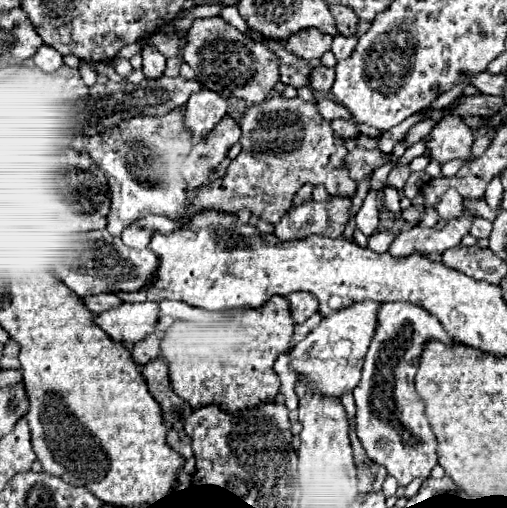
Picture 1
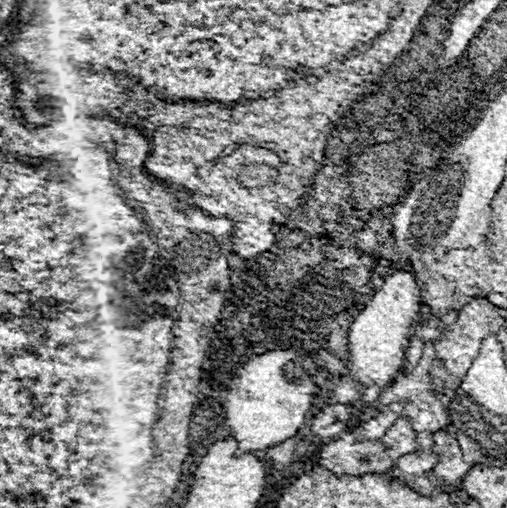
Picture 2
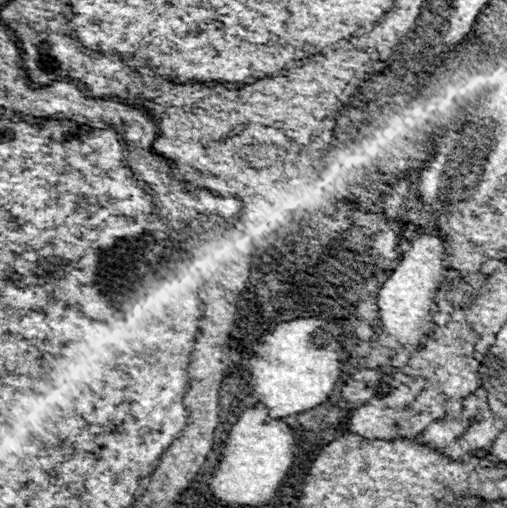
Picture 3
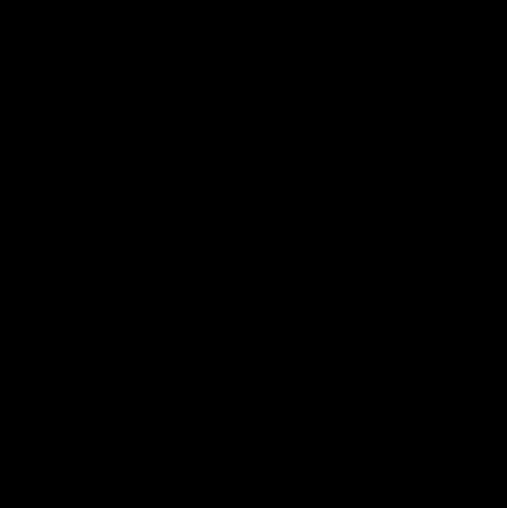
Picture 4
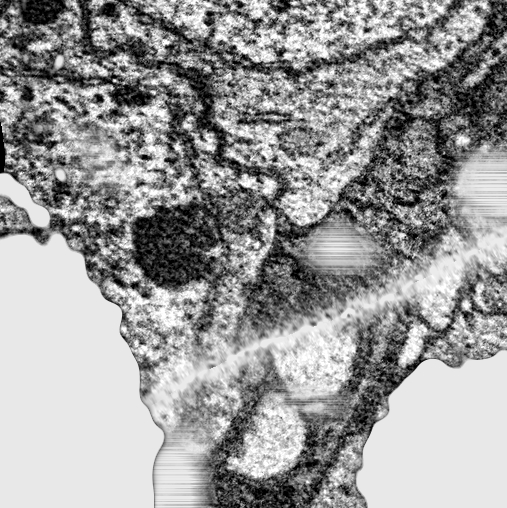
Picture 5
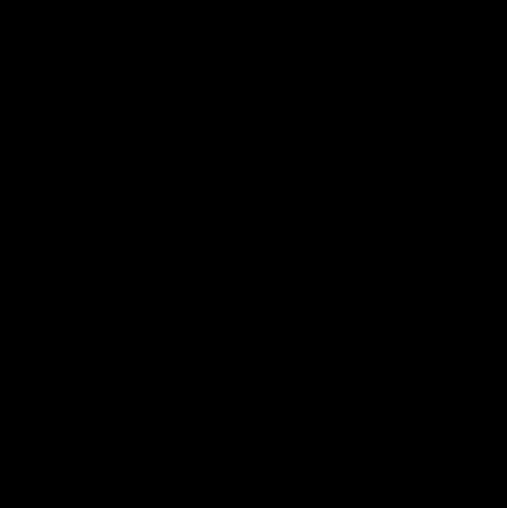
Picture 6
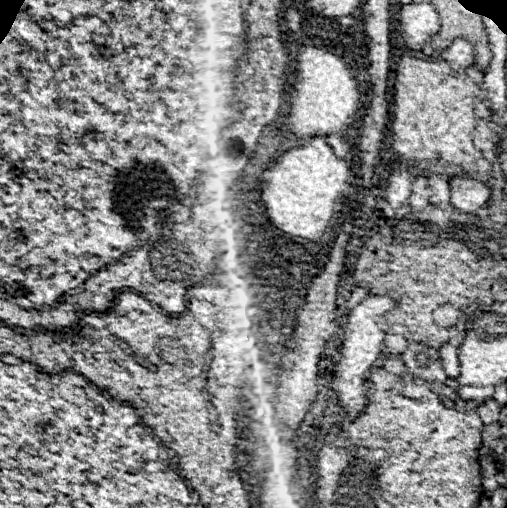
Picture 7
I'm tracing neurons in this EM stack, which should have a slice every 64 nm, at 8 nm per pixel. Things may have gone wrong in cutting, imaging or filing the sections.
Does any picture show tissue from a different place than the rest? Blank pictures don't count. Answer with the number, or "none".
1

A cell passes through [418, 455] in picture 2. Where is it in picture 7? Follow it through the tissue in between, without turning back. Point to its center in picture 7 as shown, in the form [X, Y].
[467, 193]

